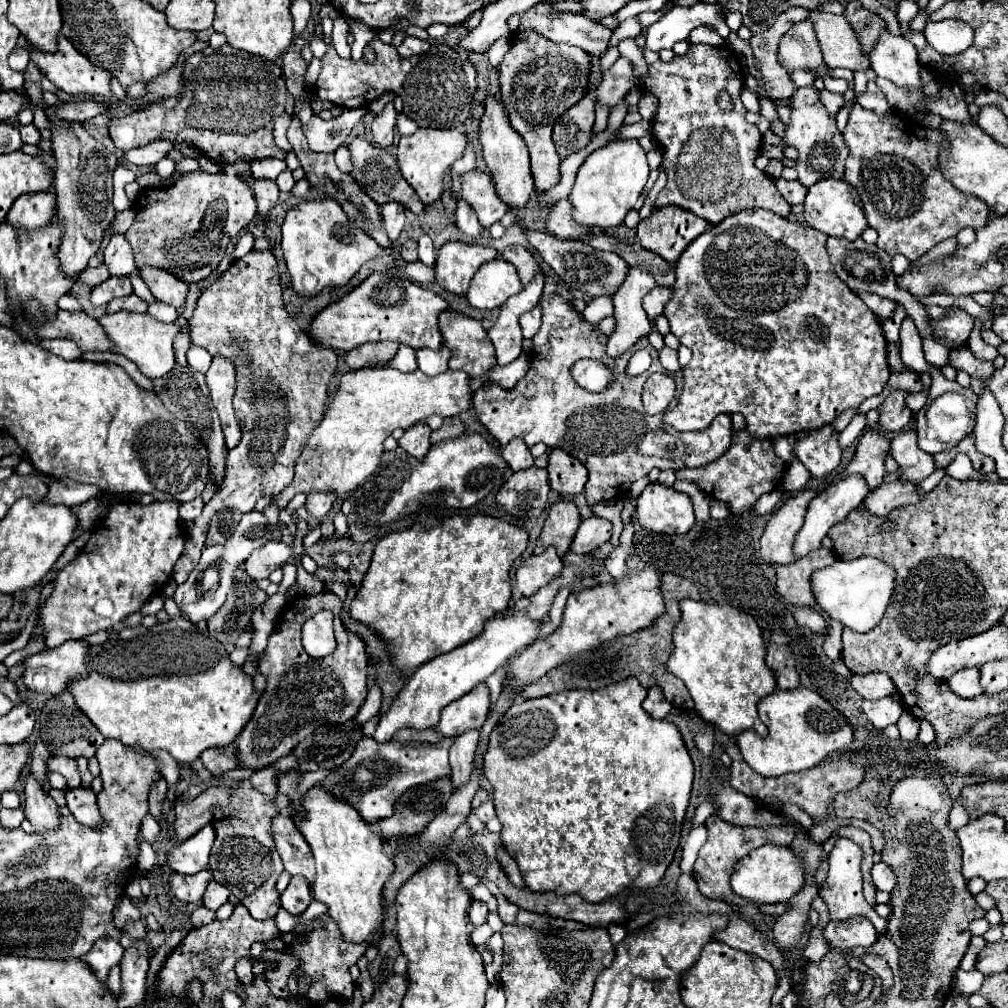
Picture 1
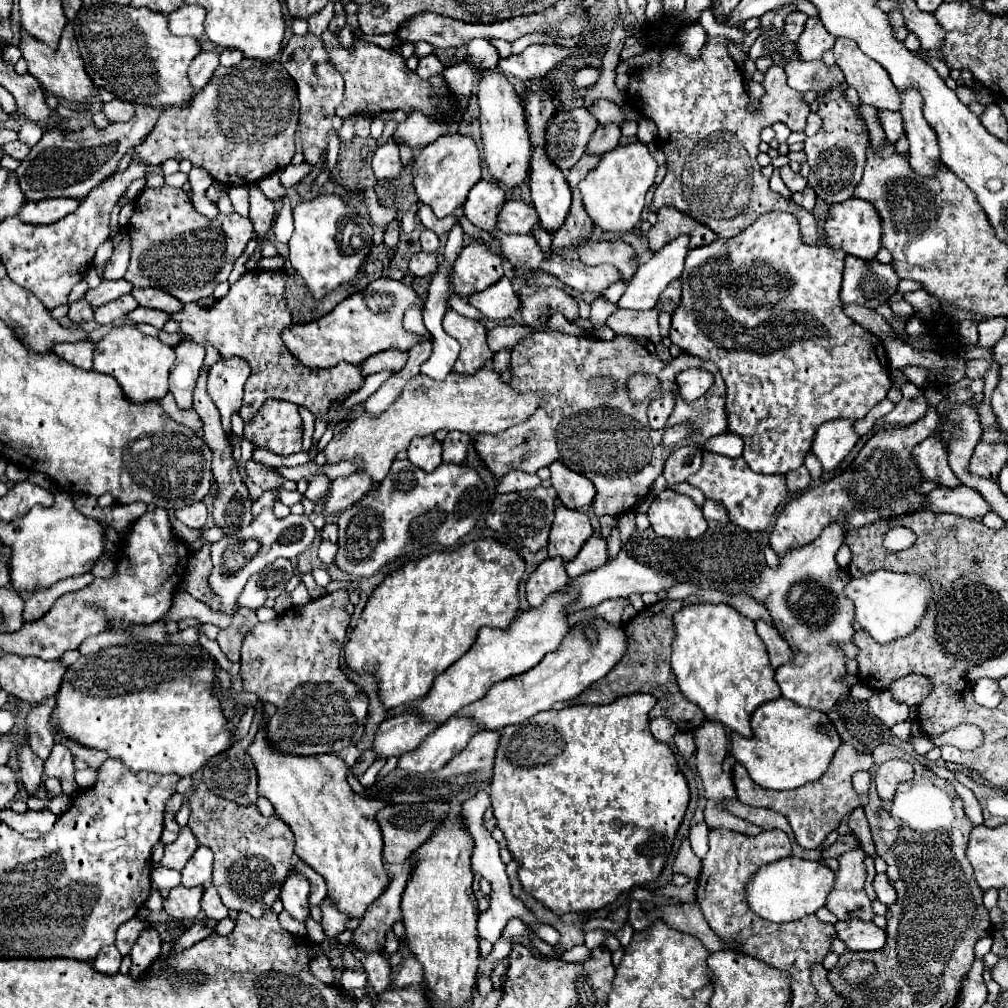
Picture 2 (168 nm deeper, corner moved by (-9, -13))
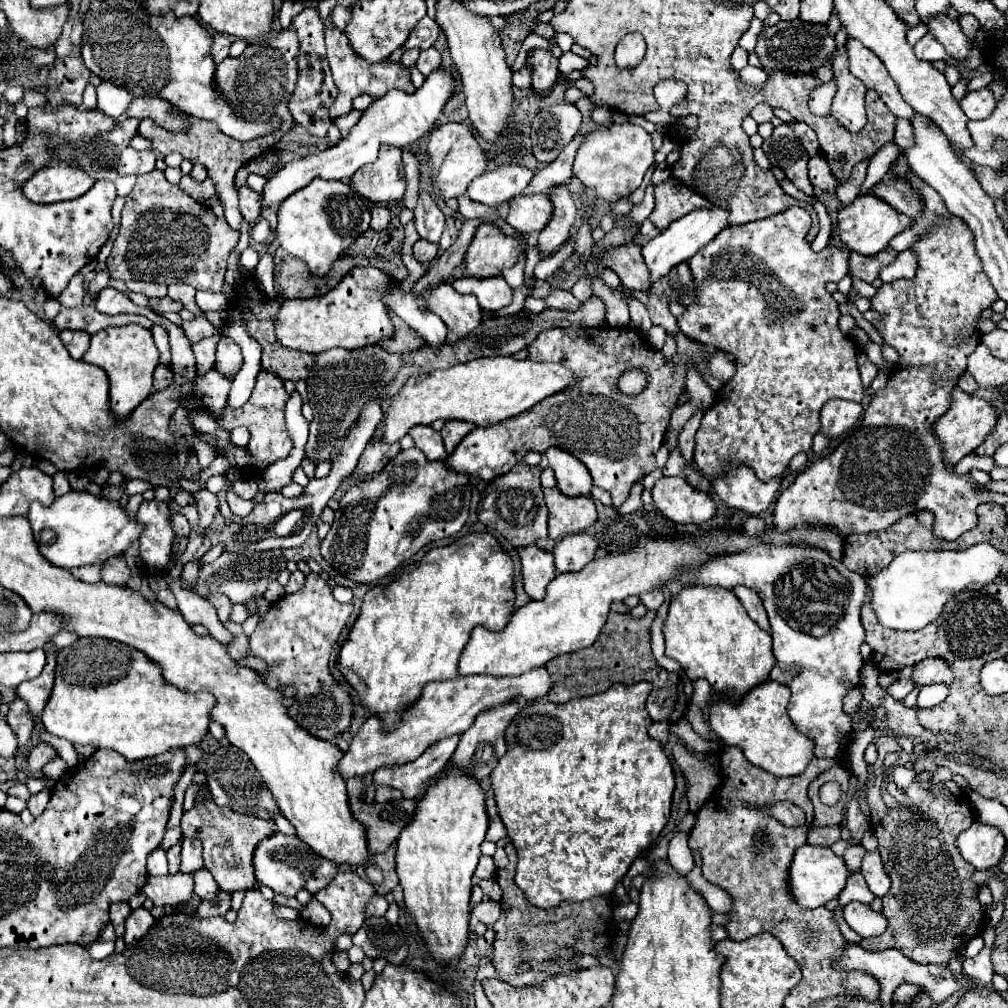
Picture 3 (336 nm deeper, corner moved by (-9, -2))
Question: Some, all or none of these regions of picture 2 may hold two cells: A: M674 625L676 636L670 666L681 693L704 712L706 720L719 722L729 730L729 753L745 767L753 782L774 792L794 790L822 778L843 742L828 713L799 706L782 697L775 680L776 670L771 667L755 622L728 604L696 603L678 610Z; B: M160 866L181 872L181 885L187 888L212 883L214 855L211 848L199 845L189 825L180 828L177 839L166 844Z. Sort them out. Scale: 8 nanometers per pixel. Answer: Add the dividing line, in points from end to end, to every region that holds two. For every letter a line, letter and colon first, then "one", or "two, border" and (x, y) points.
A: two, border (781, 697), (763, 703), (751, 715), (751, 737), (729, 732)
B: two, border (199, 845), (188, 858), (179, 870)

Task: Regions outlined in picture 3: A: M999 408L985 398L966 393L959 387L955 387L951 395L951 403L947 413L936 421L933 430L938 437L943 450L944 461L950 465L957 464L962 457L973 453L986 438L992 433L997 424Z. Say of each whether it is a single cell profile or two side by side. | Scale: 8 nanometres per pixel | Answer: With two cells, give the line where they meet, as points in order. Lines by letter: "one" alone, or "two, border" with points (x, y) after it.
A: one

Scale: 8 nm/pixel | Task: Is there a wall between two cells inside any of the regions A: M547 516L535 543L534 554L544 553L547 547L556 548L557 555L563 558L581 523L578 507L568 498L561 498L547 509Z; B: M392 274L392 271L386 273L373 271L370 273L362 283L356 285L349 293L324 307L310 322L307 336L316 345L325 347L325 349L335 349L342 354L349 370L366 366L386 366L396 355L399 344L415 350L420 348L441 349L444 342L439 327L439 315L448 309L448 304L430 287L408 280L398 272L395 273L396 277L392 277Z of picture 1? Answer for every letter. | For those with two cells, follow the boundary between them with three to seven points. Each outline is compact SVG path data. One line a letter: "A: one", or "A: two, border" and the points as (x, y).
A: one
B: two, border (398, 344), (393, 340), (366, 342), (351, 348), (343, 355)

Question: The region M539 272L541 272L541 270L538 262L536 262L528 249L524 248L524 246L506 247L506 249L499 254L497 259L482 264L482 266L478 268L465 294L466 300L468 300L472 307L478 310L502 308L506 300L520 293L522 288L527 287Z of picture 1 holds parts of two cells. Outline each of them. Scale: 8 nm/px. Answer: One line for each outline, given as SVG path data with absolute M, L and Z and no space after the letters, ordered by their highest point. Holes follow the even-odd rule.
M524 246L506 247L499 254L499 257L504 258L504 261L508 261L508 263L514 265L523 287L527 287L536 274L541 272L538 262L536 262L530 251L524 248Z
M498 256L478 268L465 296L475 309L493 310L502 308L506 300L520 293L522 288L514 265Z

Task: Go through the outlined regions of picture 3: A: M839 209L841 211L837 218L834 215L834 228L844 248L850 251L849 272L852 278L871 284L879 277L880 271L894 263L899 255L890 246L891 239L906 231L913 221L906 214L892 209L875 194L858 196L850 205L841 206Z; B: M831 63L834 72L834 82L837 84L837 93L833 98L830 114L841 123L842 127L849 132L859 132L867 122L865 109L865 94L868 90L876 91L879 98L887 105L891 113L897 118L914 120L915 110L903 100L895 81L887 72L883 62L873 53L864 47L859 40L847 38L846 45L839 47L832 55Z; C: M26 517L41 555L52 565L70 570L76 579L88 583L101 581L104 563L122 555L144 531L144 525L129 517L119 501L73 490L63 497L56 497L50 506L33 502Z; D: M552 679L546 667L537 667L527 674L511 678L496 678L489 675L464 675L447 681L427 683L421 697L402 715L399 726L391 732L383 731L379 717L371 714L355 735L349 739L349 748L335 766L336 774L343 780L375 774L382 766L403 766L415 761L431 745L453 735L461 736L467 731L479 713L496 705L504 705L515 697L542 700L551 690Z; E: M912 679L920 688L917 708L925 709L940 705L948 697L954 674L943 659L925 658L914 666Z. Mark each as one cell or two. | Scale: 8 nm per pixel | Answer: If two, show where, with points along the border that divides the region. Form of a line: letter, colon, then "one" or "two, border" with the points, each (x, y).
A: two, border (889, 246), (869, 256), (854, 251), (850, 252)
B: two, border (846, 45), (848, 69), (868, 89)
C: two, border (103, 564), (94, 563), (75, 566), (70, 570)
D: one
E: two, border (949, 686), (945, 682), (935, 682), (924, 684), (920, 688)

